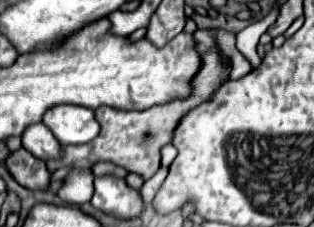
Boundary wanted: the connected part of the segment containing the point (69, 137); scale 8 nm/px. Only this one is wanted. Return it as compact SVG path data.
M56 105L44 113L42 123L62 145L84 145L100 135L94 111L78 105Z

